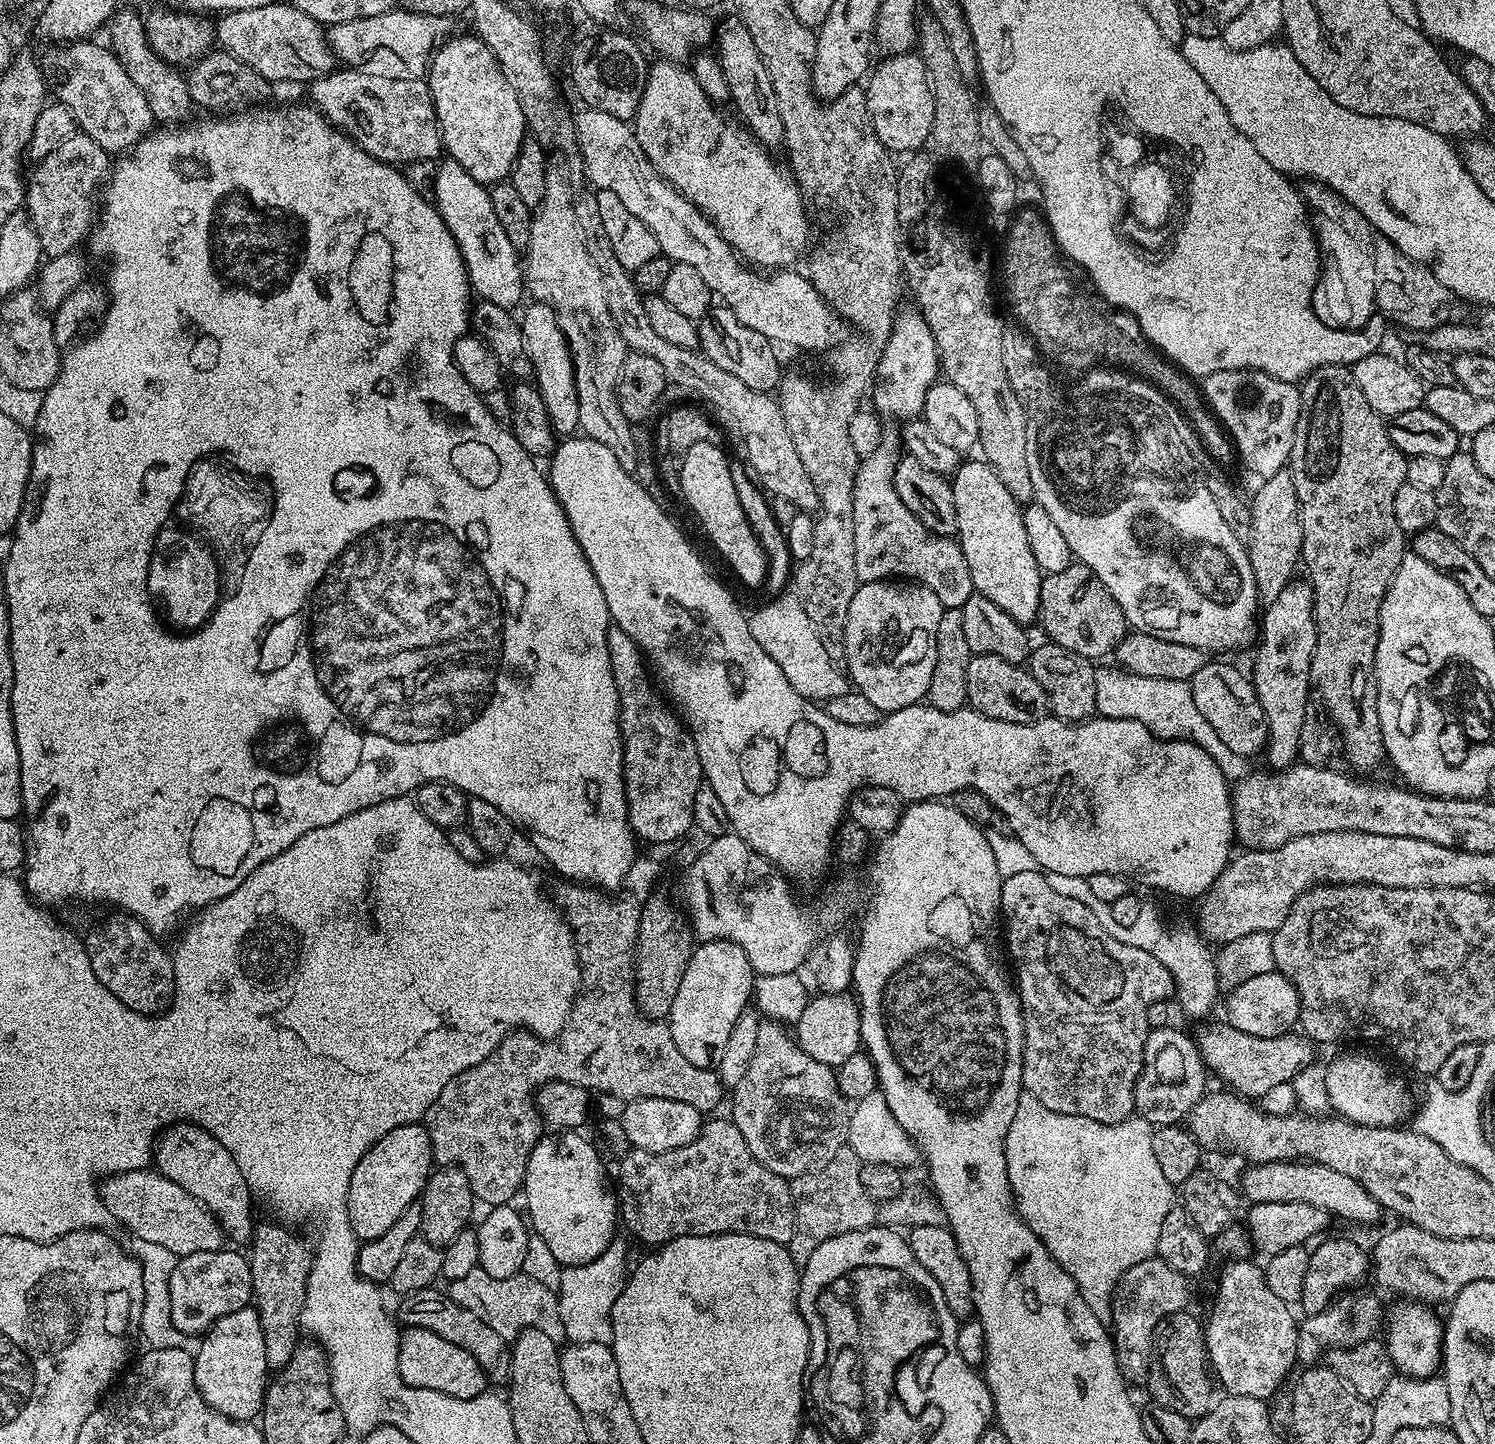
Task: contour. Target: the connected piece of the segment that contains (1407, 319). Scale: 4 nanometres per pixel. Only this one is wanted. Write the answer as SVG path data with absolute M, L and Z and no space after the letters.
M1379 243L1369 245L1373 254L1373 263L1377 285L1375 287L1375 302L1377 311L1392 316L1400 325L1417 332L1435 331L1445 327L1451 320L1456 297L1448 287L1438 282L1433 272L1424 264L1410 259L1409 256L1398 254L1396 261L1392 260L1394 252L1391 247L1380 247Z

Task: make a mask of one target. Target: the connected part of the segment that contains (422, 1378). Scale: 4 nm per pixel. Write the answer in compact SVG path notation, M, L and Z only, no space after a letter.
M405 1327L401 1331L398 1366L402 1382L415 1388L438 1390L463 1400L482 1395L490 1384L488 1375L461 1344L446 1342L446 1338L438 1338L434 1330L425 1328Z

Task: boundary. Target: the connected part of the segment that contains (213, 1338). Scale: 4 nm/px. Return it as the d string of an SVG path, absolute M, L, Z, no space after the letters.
M255 1307L234 1310L234 1314L226 1314L226 1318L218 1318L216 1325L203 1333L200 1349L194 1357L194 1382L204 1401L215 1412L226 1418L252 1422L263 1413L264 1392L270 1383L270 1369L266 1362L266 1342L262 1342L262 1322Z

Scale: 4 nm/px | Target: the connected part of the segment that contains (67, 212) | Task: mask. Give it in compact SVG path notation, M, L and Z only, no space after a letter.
M83 134L72 135L62 142L57 149L51 150L47 156L35 161L32 177L26 180L23 207L26 209L28 221L38 234L38 242L42 246L44 256L51 258L58 254L66 254L79 249L86 237L93 231L94 221L98 216L98 193L110 175L110 156L94 138Z

